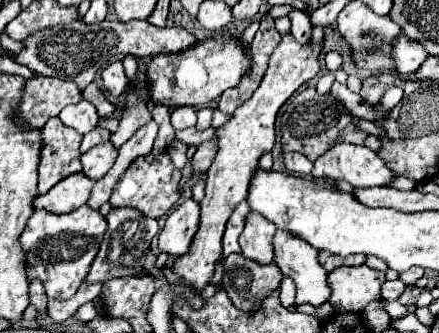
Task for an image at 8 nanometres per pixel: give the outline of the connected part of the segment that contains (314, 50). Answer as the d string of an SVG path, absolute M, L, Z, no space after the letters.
M284 34L282 42L276 46L276 50L270 56L268 70L264 74L262 84L258 90L252 94L248 102L244 102L234 116L218 130L208 128L208 130L196 130L196 128L186 128L178 130L176 138L184 144L202 144L210 140L214 134L218 134L218 154L206 174L206 196L200 204L200 230L196 232L190 252L182 258L174 260L174 272L182 276L186 282L196 284L196 288L204 288L210 278L214 276L214 266L222 258L222 234L224 226L238 206L248 196L248 186L252 180L252 170L258 168L258 160L262 154L270 152L276 142L276 114L280 106L310 78L314 78L320 72L320 56L322 56L324 44L316 44L310 40L308 44L300 44L292 34Z

